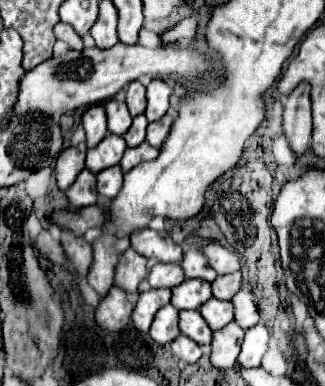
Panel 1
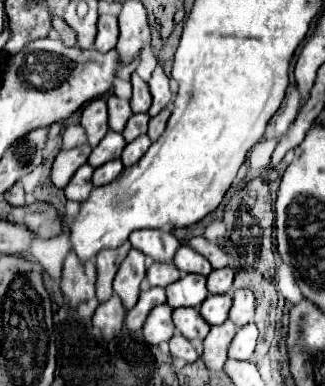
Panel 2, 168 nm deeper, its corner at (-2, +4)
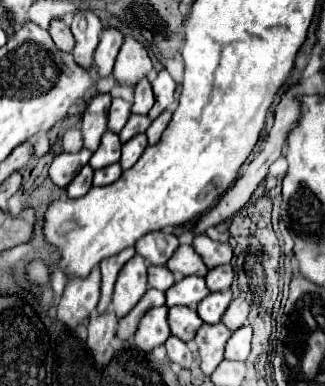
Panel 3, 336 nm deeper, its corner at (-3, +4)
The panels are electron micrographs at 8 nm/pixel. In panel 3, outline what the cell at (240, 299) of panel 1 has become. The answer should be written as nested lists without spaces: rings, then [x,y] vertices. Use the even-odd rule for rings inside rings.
[[[238,296],[238,298],[234,298],[230,302],[228,312],[224,312],[224,316],[222,316],[222,322],[234,332],[234,330],[238,330],[238,328],[242,328],[246,324],[248,312],[250,312],[250,304],[246,302],[246,298]]]

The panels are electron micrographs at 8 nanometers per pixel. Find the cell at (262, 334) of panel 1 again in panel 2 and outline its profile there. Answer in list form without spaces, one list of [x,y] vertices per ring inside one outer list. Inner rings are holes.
[[[245,324],[243,328],[239,328],[239,332],[233,338],[233,344],[229,348],[229,358],[233,360],[249,360],[255,344],[257,344],[257,326],[255,324]]]

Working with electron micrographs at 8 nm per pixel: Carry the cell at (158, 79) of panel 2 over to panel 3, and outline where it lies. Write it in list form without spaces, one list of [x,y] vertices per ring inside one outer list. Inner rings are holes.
[[[166,70],[158,72],[158,78],[152,82],[154,88],[154,96],[156,102],[152,106],[152,110],[148,112],[148,118],[154,120],[166,106],[170,106],[174,102],[174,92],[176,92],[176,82],[172,80],[172,76]]]

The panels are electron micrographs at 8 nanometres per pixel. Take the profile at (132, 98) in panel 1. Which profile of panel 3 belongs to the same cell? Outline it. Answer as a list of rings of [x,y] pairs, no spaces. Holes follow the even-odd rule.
[[[142,78],[138,84],[136,84],[136,90],[134,90],[134,104],[132,104],[132,112],[134,114],[148,114],[148,110],[152,108],[154,104],[154,94],[152,94],[152,86],[146,78]]]

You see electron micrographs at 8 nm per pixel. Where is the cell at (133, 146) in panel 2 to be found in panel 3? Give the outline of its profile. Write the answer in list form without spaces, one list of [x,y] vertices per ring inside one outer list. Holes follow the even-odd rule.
[[[138,134],[138,136],[134,136],[130,142],[122,144],[122,158],[120,158],[122,170],[132,168],[132,166],[138,162],[138,158],[142,156],[142,152],[144,152],[146,146],[148,146],[146,134]]]

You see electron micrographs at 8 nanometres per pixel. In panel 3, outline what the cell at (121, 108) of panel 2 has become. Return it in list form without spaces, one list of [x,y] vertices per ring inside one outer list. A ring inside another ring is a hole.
[[[112,98],[112,106],[110,106],[110,114],[108,114],[108,130],[120,132],[124,128],[124,124],[130,118],[130,106],[132,104],[122,98]]]

